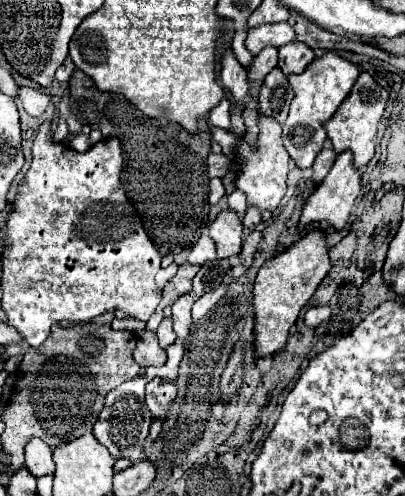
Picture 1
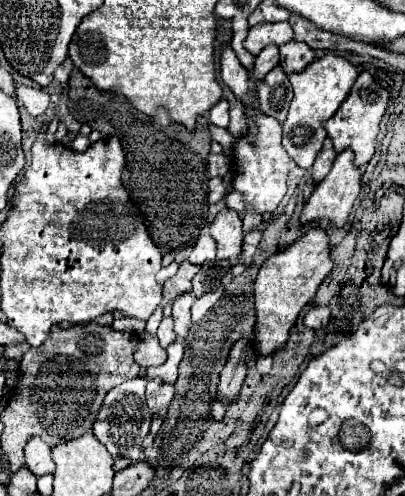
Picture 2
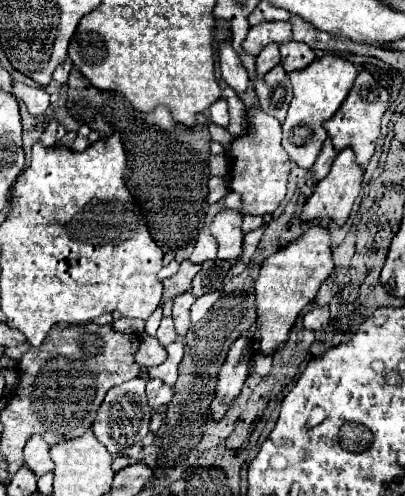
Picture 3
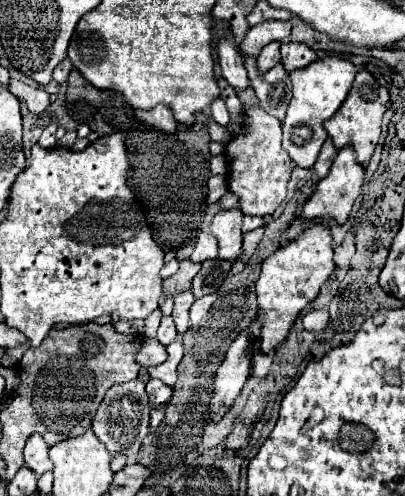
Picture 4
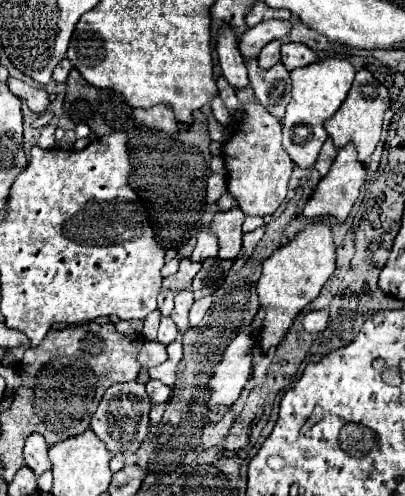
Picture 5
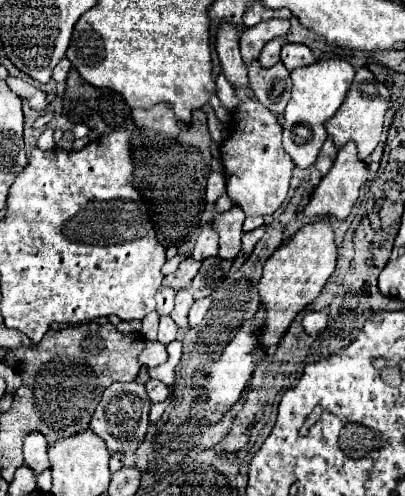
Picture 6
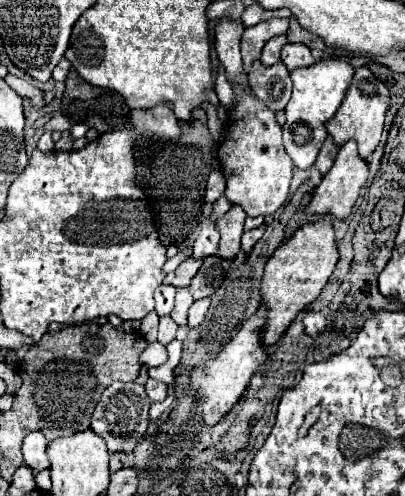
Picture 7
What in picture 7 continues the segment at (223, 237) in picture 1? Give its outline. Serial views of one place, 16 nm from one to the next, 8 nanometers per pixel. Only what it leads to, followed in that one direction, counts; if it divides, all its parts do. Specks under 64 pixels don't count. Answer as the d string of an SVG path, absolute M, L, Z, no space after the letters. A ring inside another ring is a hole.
M236 204L216 220L216 228L220 232L220 248L218 248L220 258L234 258L240 252L244 220L246 220L246 214Z

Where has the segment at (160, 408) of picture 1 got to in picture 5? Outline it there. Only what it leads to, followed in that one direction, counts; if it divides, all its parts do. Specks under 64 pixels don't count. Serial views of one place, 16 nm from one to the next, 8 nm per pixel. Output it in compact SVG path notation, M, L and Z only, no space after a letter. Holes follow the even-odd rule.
M148 380L146 392L148 392L148 396L150 396L150 404L168 402L170 396L172 396L172 388L166 386L166 384L162 384L160 380Z

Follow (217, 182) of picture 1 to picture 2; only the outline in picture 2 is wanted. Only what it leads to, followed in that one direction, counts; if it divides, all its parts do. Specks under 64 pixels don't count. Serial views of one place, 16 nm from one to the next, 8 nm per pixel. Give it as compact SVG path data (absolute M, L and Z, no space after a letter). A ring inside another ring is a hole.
M212 178L210 180L210 194L208 194L208 202L210 204L216 204L220 198L226 196L226 188L224 188L224 182L222 178Z

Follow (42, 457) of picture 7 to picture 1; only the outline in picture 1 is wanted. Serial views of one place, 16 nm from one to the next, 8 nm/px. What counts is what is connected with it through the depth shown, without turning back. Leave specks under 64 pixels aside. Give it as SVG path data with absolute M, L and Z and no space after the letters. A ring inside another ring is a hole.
M32 438L26 444L26 462L24 462L24 466L36 478L46 476L46 474L54 474L52 448L48 444L44 444L40 438Z

